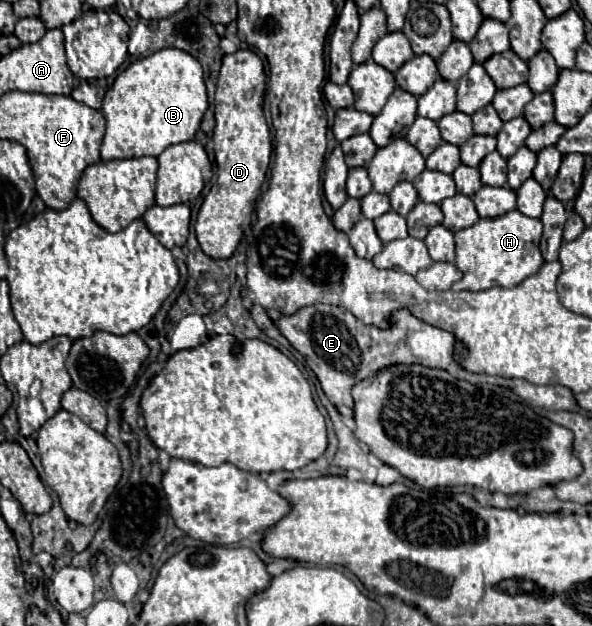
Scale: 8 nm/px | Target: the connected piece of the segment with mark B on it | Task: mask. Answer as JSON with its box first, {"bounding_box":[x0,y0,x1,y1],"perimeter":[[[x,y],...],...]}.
{"bounding_box":[101,49,207,159],"perimeter":[[[161,49],[133,61],[117,75],[113,87],[107,89],[103,97],[101,113],[107,121],[107,133],[101,145],[101,159],[159,157],[169,145],[195,139],[207,105],[203,69],[189,53],[181,49]]]}

